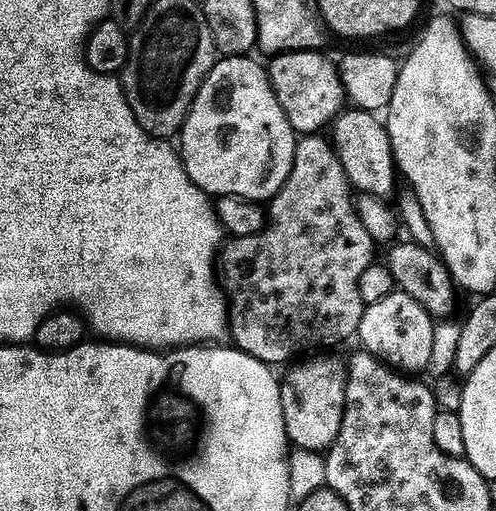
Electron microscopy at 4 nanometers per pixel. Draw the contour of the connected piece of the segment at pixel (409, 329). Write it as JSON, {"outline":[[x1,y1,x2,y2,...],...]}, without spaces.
{"outline":[[400,290,390,292,380,302,365,305,360,318,360,326,356,333,361,347,374,355,378,360,383,360,395,370,406,374,418,374,418,371,429,369,432,358,432,334,435,321,408,294]]}

